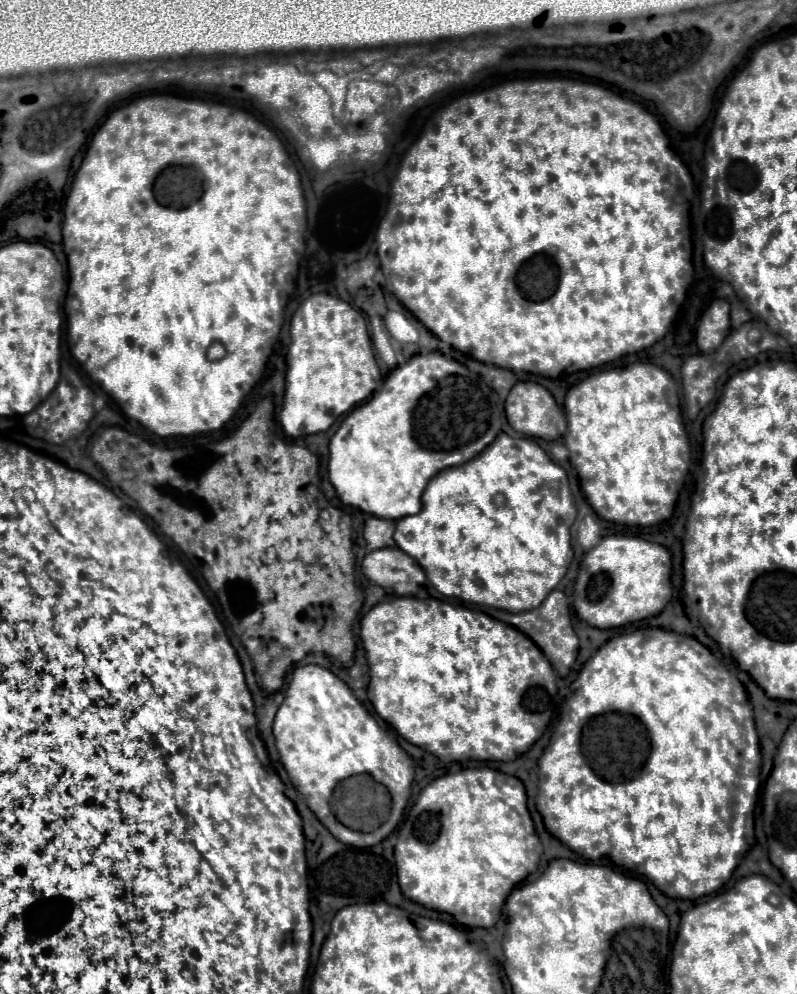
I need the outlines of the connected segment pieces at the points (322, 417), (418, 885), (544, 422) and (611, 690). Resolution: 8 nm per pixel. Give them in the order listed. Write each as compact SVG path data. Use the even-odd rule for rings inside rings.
M312 294L292 316L290 324L290 350L286 356L288 372L286 372L286 392L284 392L284 406L280 410L280 424L284 432L292 438L304 434L324 432L332 426L334 416L340 416L354 408L356 404L364 402L376 388L380 380L380 370L372 352L372 342L368 336L364 316L354 310L348 302L330 296L330 294Z
M466 768L432 780L420 792L398 836L394 856L402 894L420 906L446 912L454 916L456 922L470 928L490 928L496 924L506 896L537 870L542 854L541 843L527 808L524 784L514 776L492 768Z
M518 382L518 384L514 384L514 388L510 390L510 394L506 398L506 416L508 416L510 426L516 432L522 432L526 436L556 440L556 438L562 436L562 432L566 432L566 416L564 416L562 408L558 408L552 394L538 382Z
M647 628L623 632L610 638L584 664L578 678L572 682L570 690L572 692L565 699L566 704L559 712L550 743L538 762L540 782L538 782L536 808L542 814L544 826L548 828L548 832L556 834L556 838L562 844L566 844L568 848L572 848L574 852L582 854L588 860L612 858L612 862L616 866L646 876L670 898L696 900L700 896L708 896L712 892L717 892L730 880L730 876L739 865L740 856L750 850L752 840L756 842L753 812L760 796L759 793L761 793L762 782L766 778L753 710L744 686L696 638L663 628Z

